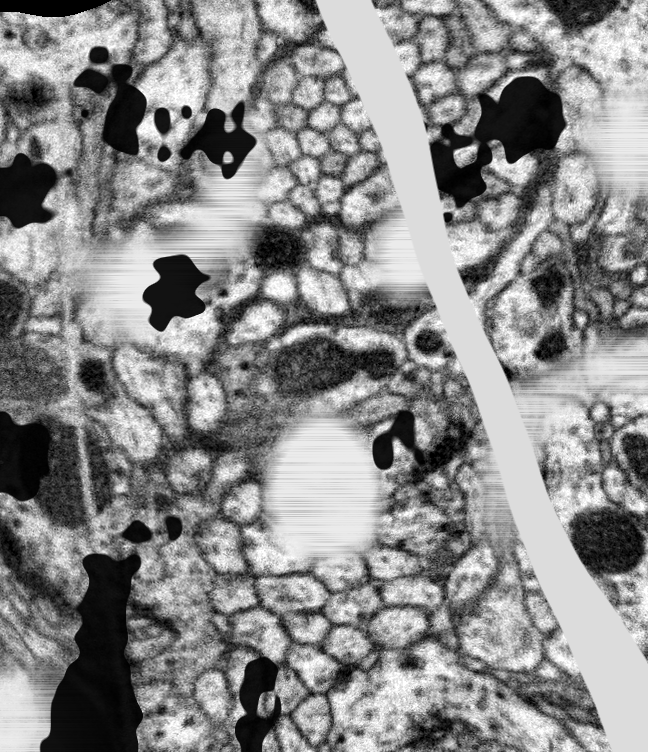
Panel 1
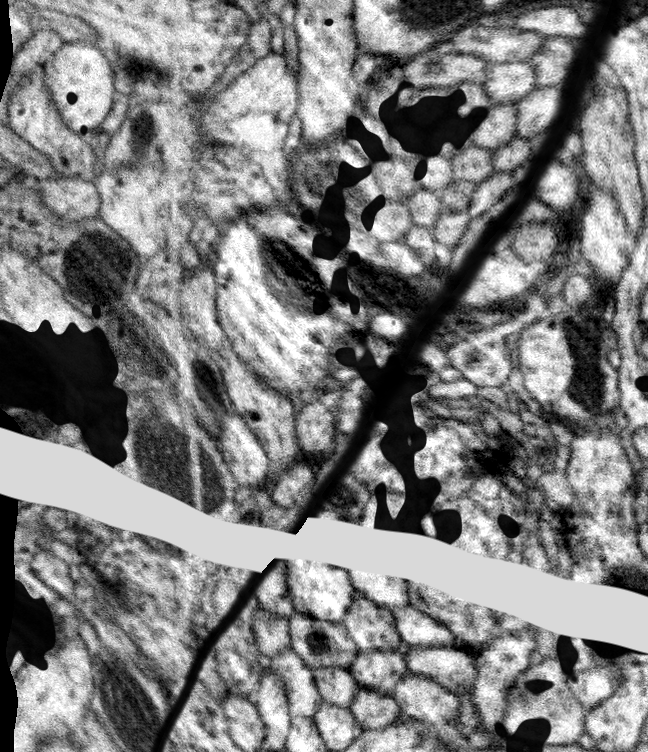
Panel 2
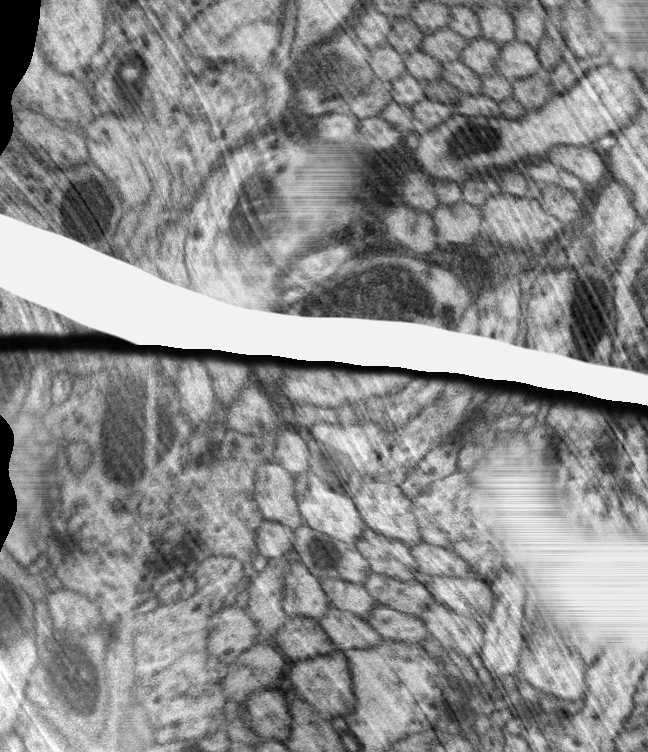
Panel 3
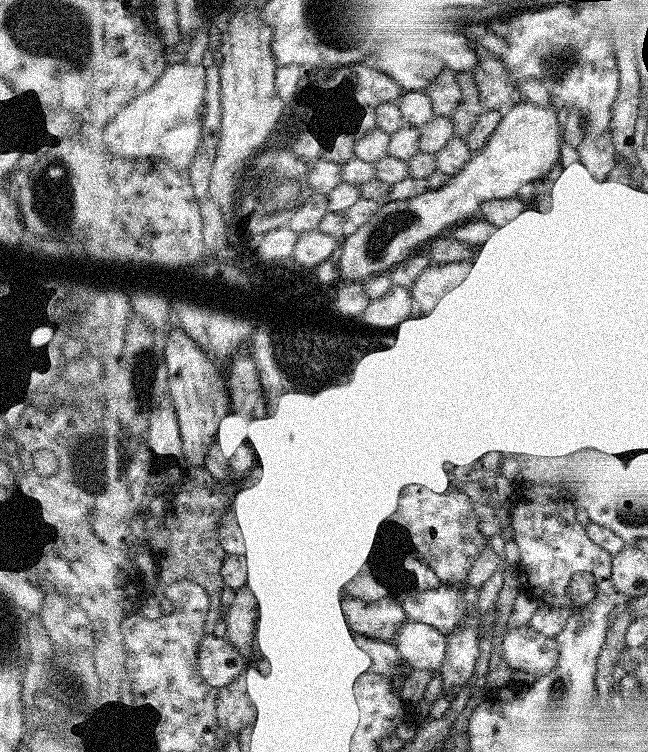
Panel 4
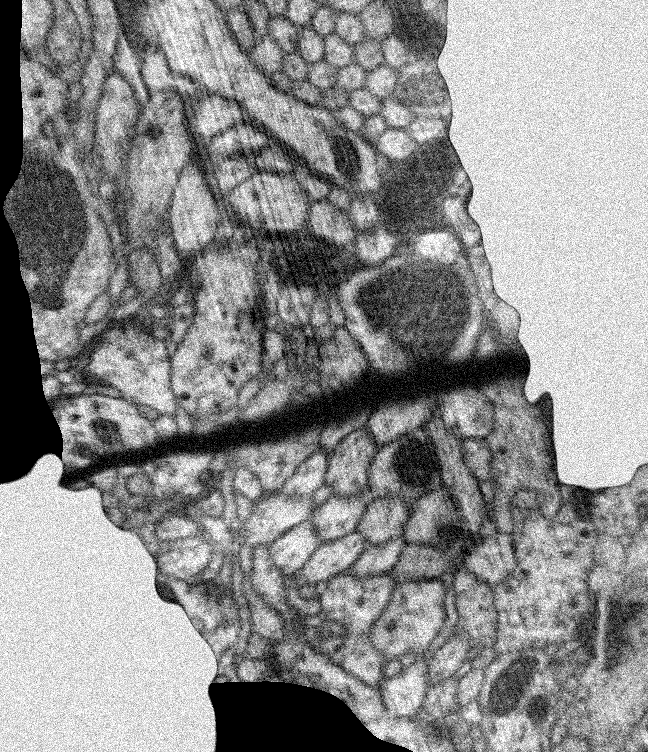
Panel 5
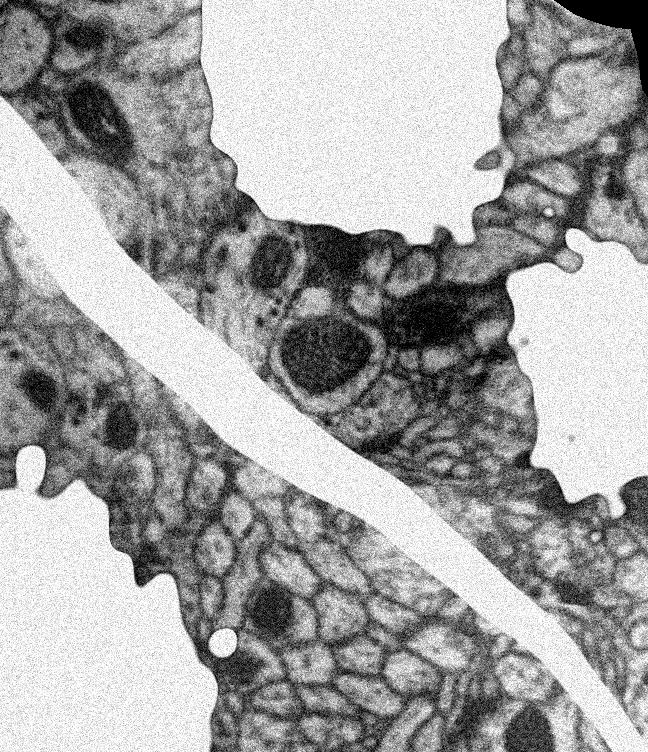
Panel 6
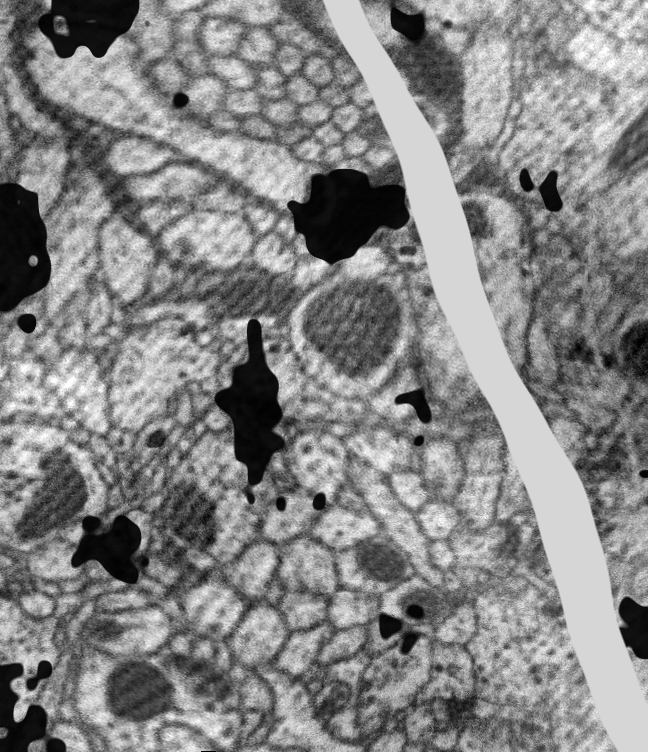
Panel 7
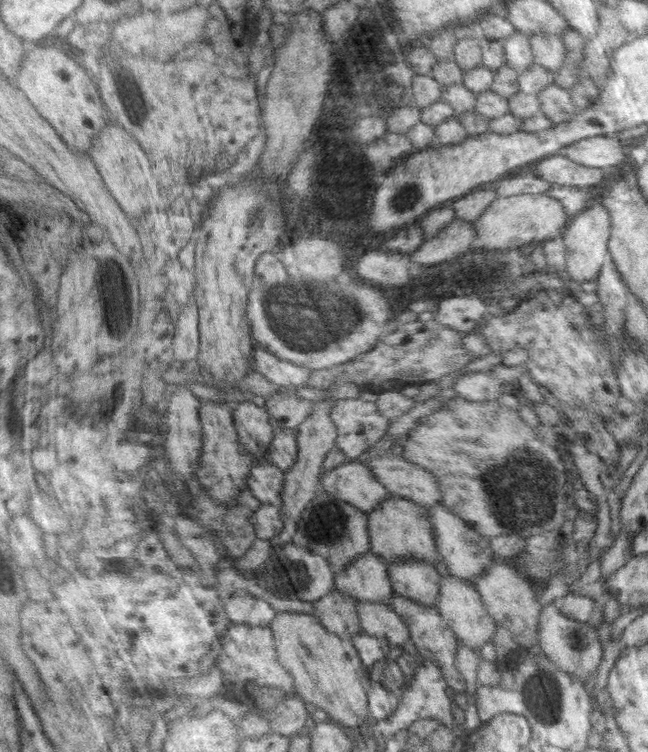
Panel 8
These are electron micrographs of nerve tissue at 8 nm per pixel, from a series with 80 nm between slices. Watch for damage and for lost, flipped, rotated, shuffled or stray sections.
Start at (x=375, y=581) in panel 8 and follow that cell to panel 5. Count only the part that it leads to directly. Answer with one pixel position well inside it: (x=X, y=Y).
(x=381, y=520)

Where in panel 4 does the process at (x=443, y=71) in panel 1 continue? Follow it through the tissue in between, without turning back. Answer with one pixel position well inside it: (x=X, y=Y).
(x=437, y=135)

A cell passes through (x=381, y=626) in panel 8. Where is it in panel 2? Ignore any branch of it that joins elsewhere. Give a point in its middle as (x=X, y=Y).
(x=339, y=729)

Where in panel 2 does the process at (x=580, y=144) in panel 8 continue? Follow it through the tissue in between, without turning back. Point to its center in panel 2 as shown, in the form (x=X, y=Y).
(x=558, y=185)

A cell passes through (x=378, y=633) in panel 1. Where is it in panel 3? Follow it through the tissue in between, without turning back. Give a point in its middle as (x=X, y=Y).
(x=450, y=630)

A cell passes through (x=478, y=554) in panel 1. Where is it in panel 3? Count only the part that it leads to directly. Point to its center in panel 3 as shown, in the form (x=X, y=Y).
(x=504, y=641)

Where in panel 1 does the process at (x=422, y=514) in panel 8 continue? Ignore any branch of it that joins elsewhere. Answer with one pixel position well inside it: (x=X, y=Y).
(x=342, y=572)

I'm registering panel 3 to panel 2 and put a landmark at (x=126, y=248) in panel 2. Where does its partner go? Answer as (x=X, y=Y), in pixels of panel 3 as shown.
(x=117, y=185)

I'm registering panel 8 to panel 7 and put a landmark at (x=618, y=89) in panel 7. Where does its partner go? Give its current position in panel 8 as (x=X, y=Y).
(x=164, y=57)

